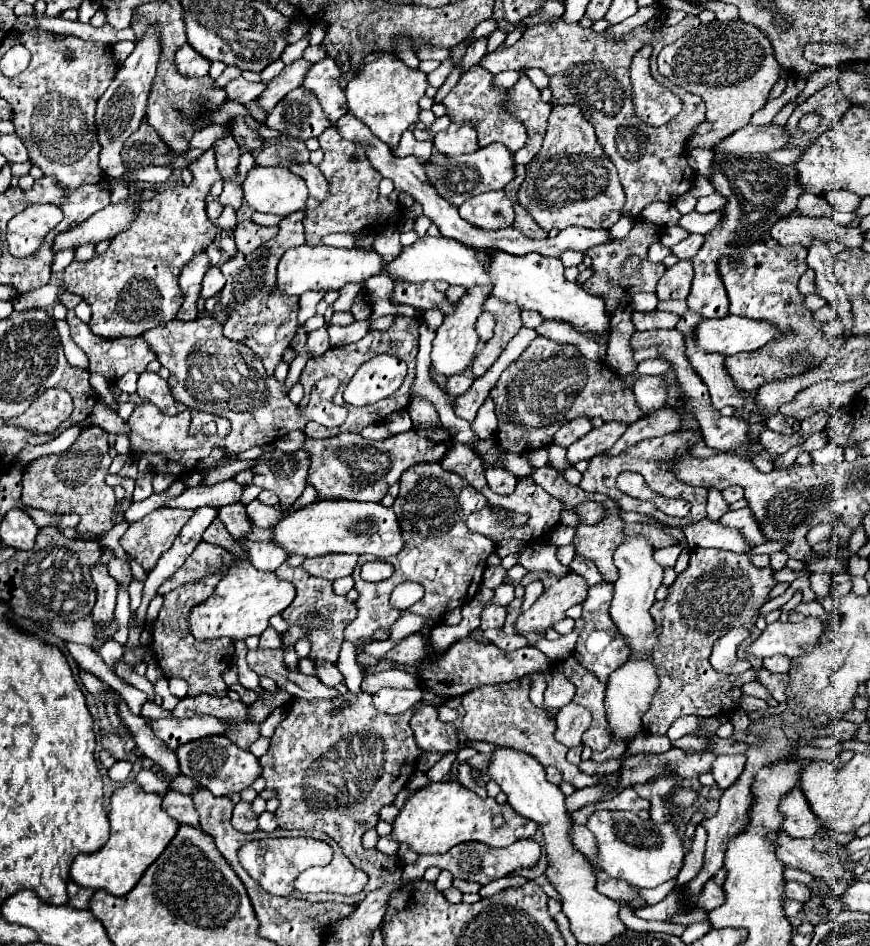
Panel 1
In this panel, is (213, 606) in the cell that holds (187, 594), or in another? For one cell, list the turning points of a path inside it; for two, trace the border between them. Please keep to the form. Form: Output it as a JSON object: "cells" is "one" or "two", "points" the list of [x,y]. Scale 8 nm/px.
{"cells":"two","points":[[220,579],[210,597],[203,603],[198,603],[198,605],[190,609],[187,616],[188,625]]}

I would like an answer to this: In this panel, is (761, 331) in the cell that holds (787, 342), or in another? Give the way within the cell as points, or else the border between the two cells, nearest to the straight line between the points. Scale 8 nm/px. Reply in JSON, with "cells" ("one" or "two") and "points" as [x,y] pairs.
{"cells":"two","points":[[725,356],[757,351],[766,343],[778,339],[781,335],[781,332],[778,331],[774,324],[729,314]]}

